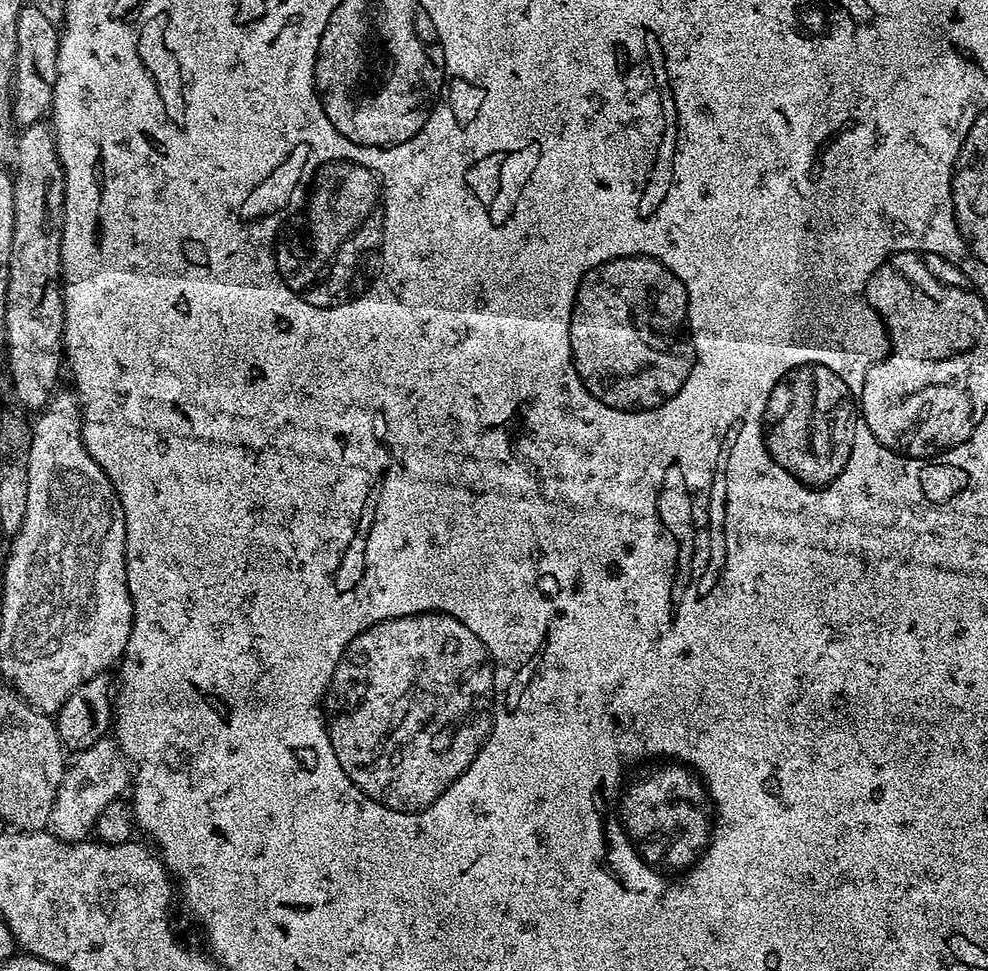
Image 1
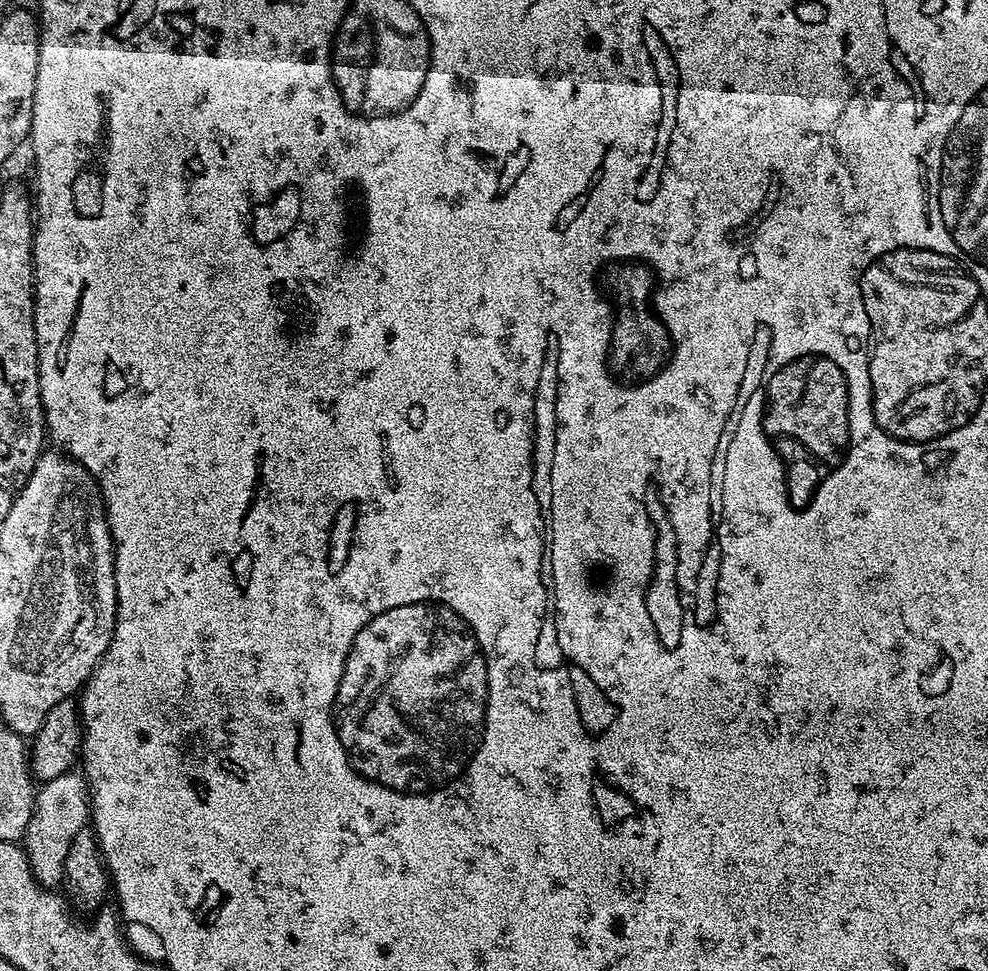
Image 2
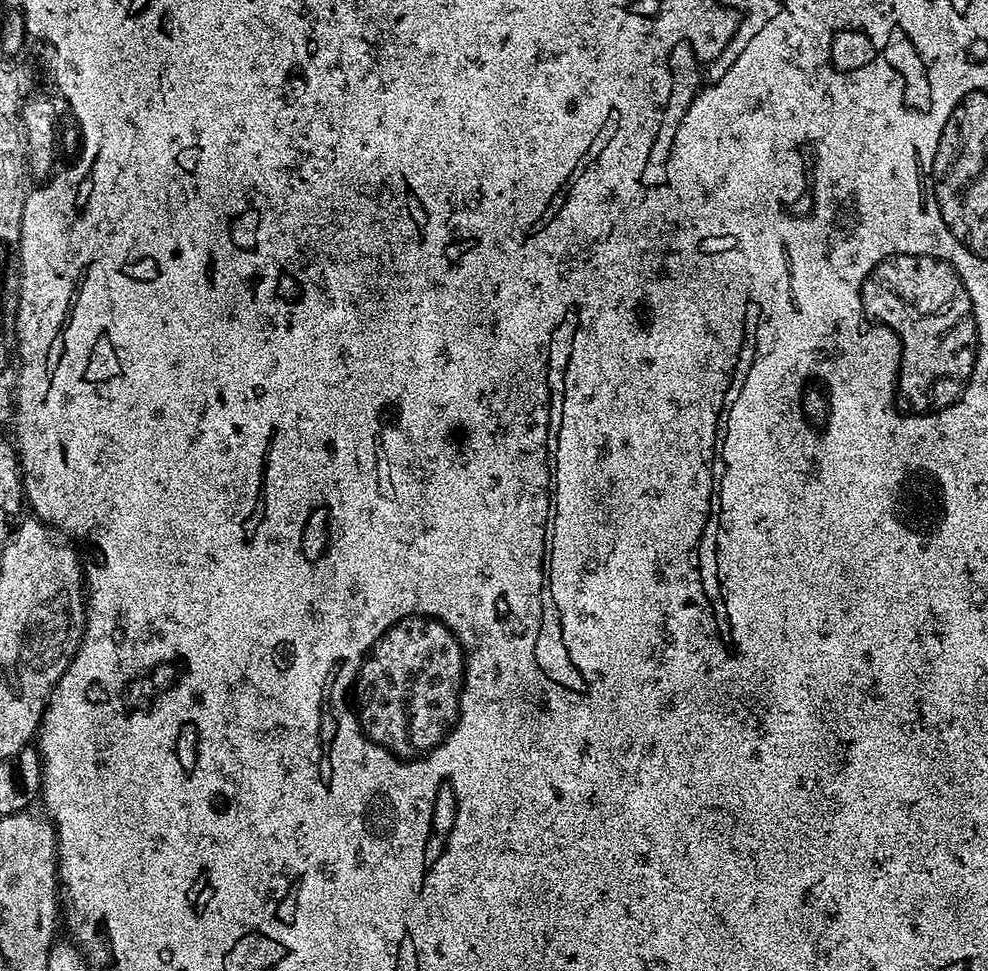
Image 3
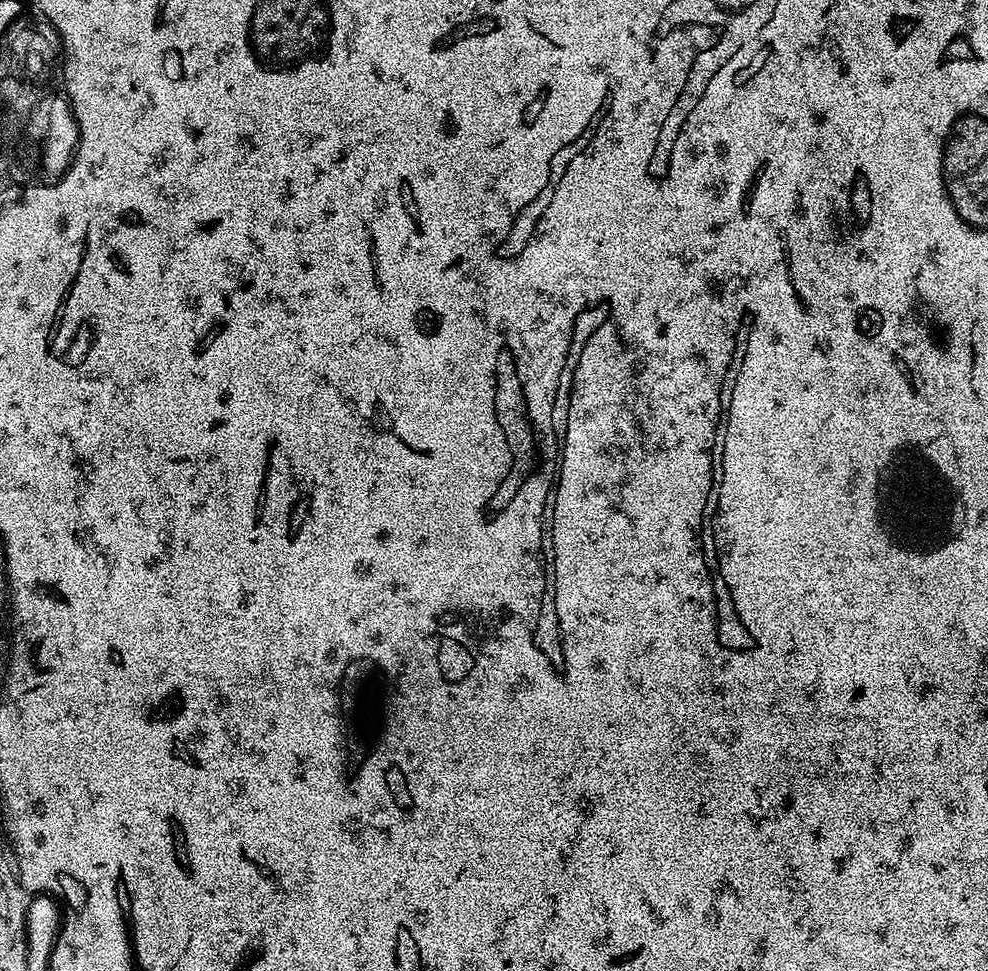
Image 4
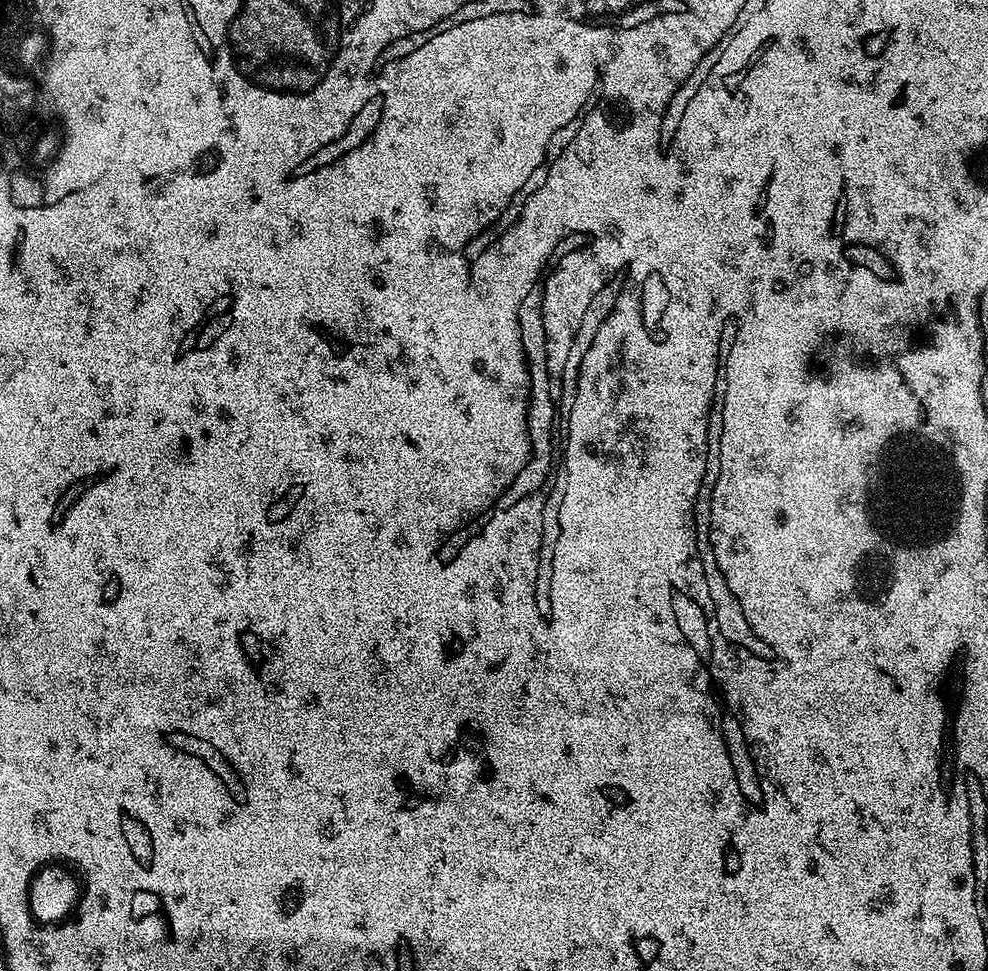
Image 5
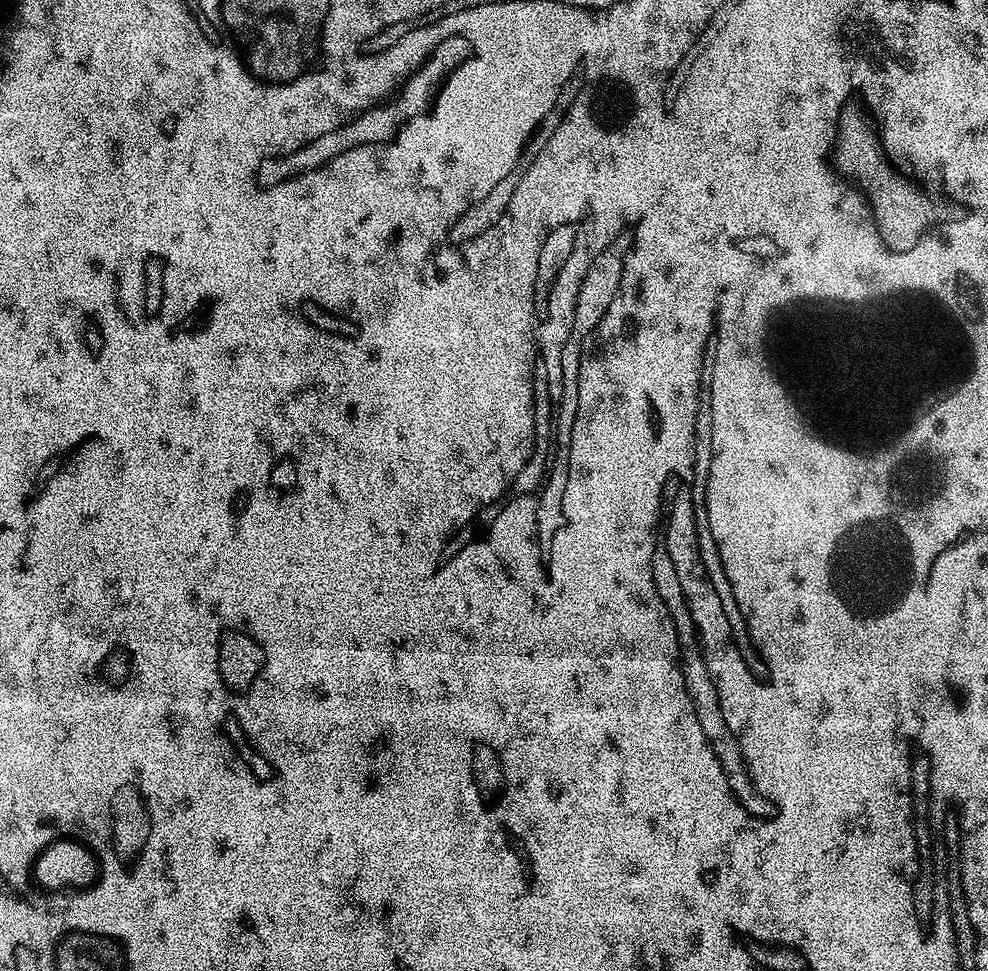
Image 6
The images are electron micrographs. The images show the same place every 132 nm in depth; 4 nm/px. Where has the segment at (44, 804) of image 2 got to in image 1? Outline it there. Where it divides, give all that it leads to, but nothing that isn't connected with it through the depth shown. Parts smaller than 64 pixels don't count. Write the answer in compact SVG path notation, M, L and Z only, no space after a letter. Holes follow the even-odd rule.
M115 739L94 742L86 750L75 753L64 769L64 777L54 798L50 831L57 840L87 840L96 819L106 806L121 799L130 788L130 764Z

